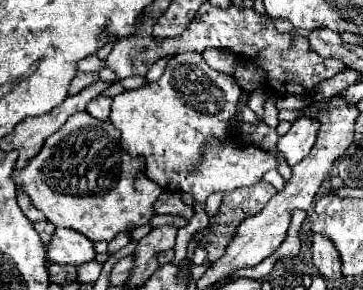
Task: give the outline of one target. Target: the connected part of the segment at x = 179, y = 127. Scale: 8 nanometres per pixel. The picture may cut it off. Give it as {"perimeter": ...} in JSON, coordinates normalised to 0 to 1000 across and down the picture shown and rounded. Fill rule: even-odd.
{"perimeter":[[[496,183],[496,190],[468,197],[463,231],[457,231],[452,259],[441,266],[441,279],[408,286],[369,314],[342,314],[325,334],[314,334],[303,417],[336,459],[336,507],[353,514],[353,528],[364,541],[397,548],[397,583],[402,583],[397,603],[413,624],[435,631],[452,659],[512,659],[512,666],[534,672],[534,686],[540,686],[540,714],[534,714],[540,741],[518,762],[518,783],[490,790],[490,824],[479,845],[485,886],[474,900],[485,914],[496,914],[518,886],[518,838],[523,838],[529,810],[579,776],[579,755],[562,728],[562,700],[567,700],[573,672],[584,672],[595,659],[628,666],[628,659],[661,652],[661,645],[700,638],[700,631],[722,624],[733,590],[766,576],[760,541],[738,521],[705,514],[700,500],[639,503],[631,483],[612,490],[639,431],[634,410],[650,397],[650,362],[656,362],[661,328],[667,328],[667,314],[661,314],[661,300],[650,300],[650,279],[639,259],[590,245],[551,183]]]}

